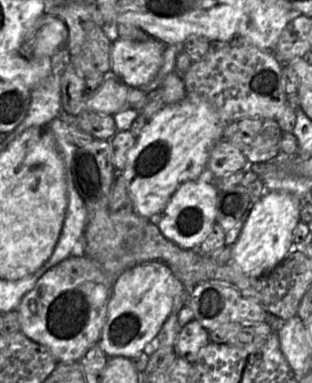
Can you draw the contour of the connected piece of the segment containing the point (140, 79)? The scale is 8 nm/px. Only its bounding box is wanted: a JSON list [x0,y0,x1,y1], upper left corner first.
[110,38,166,87]

